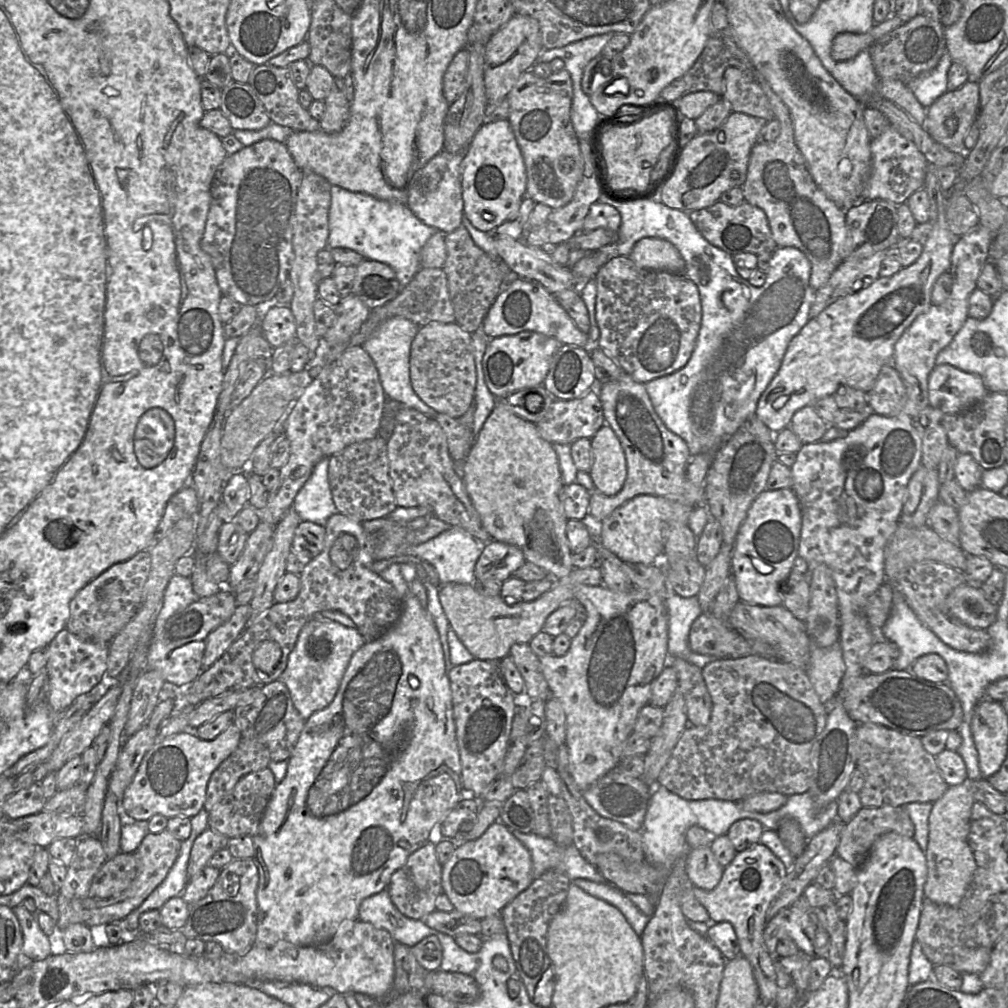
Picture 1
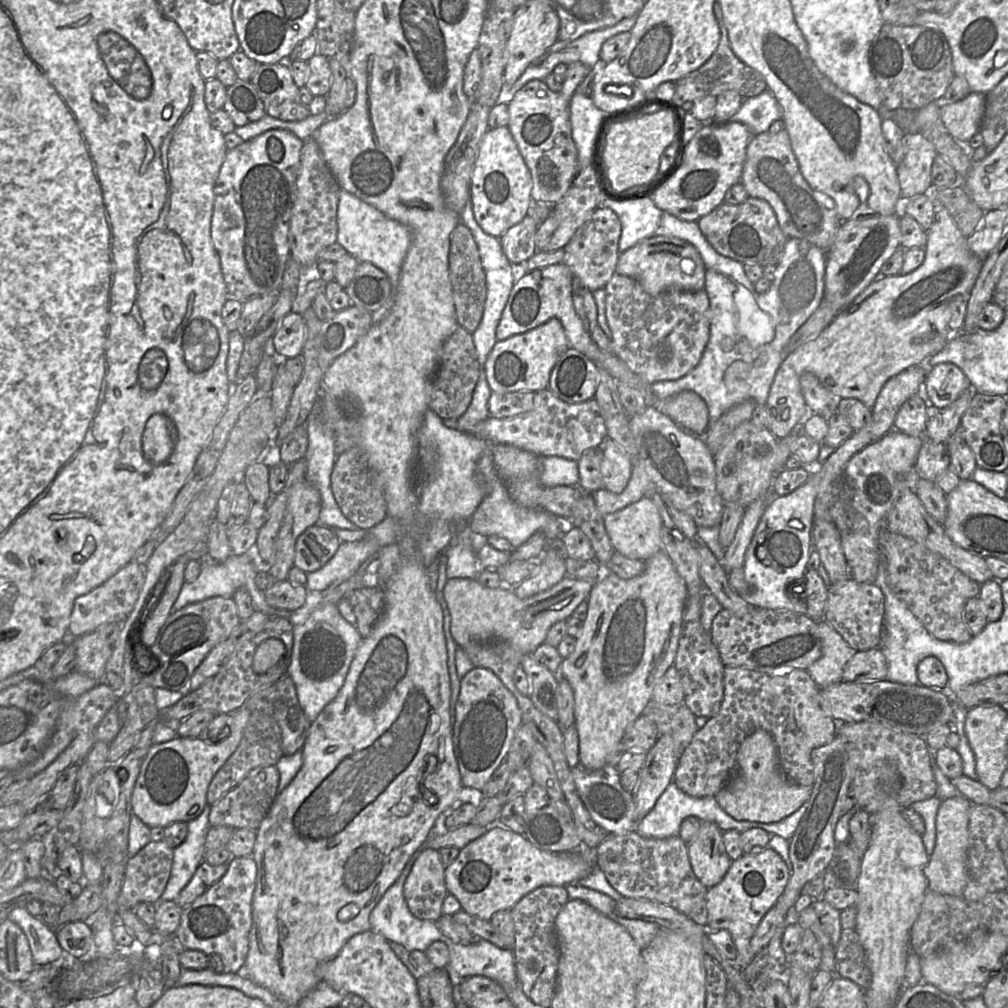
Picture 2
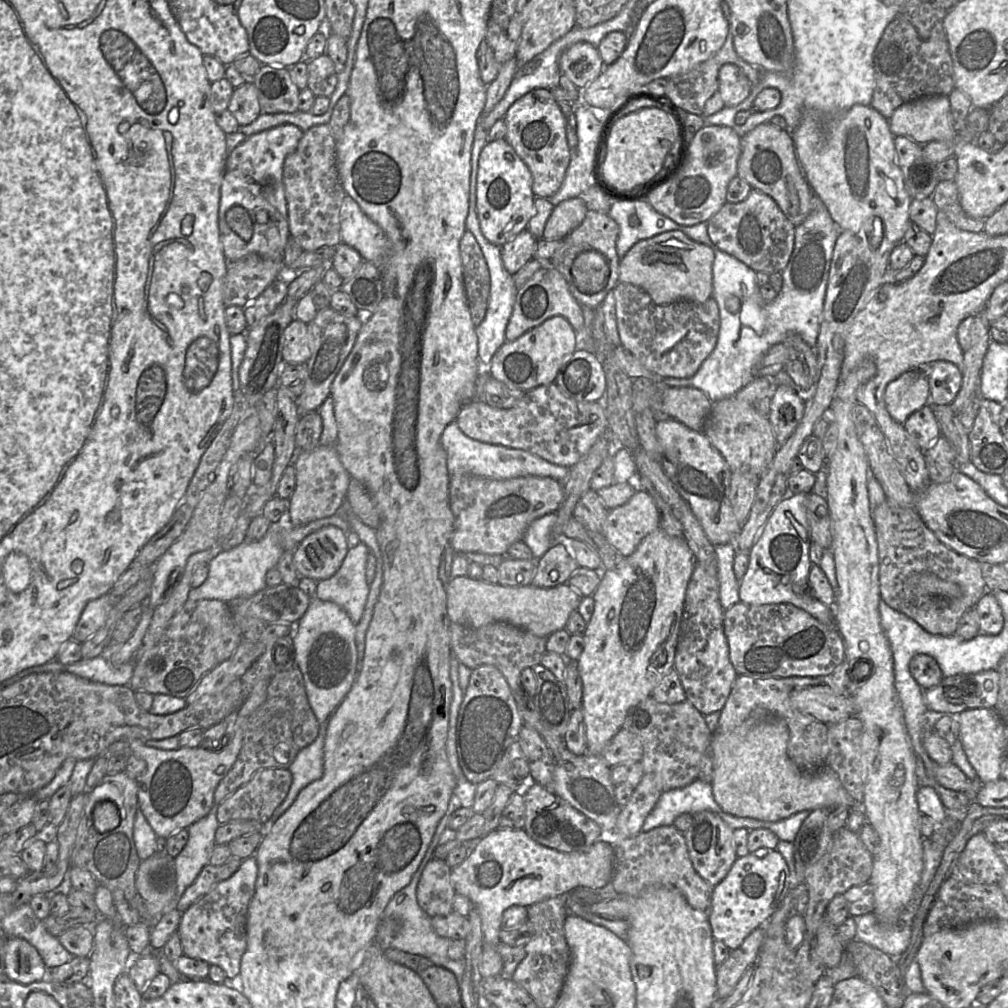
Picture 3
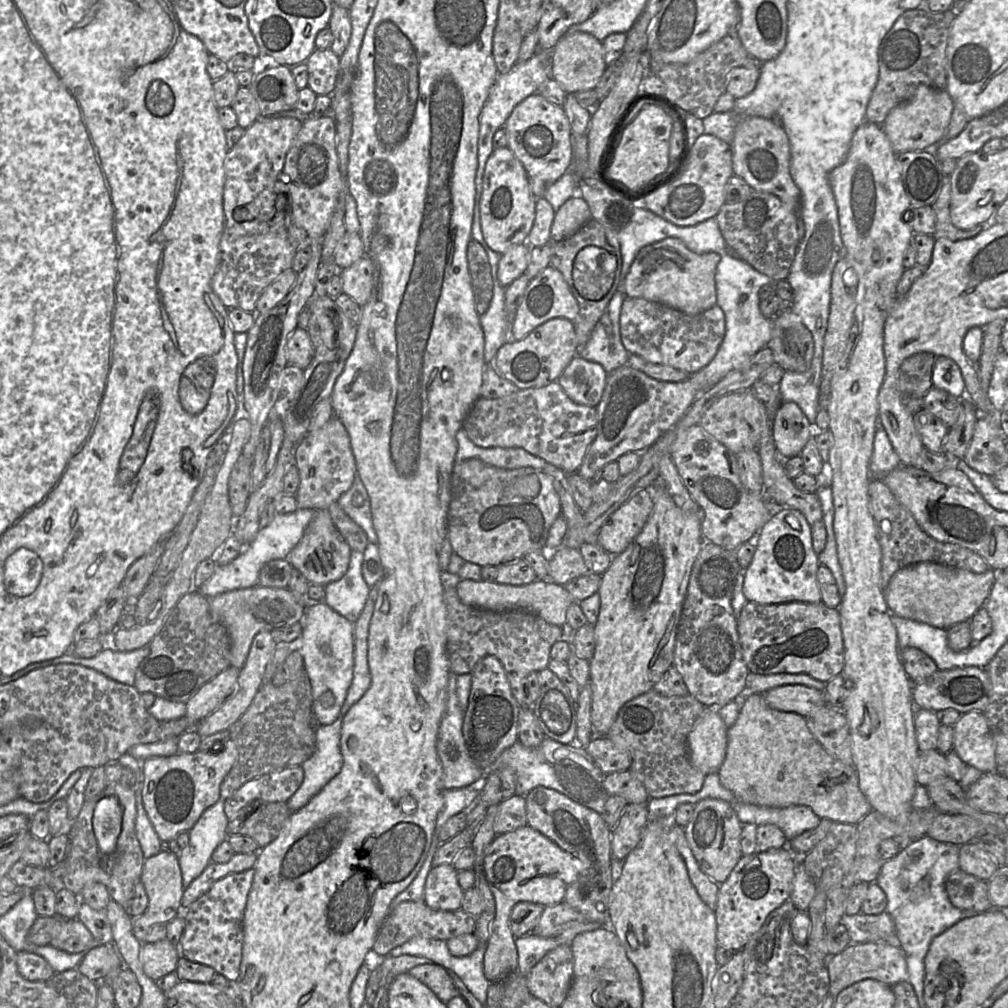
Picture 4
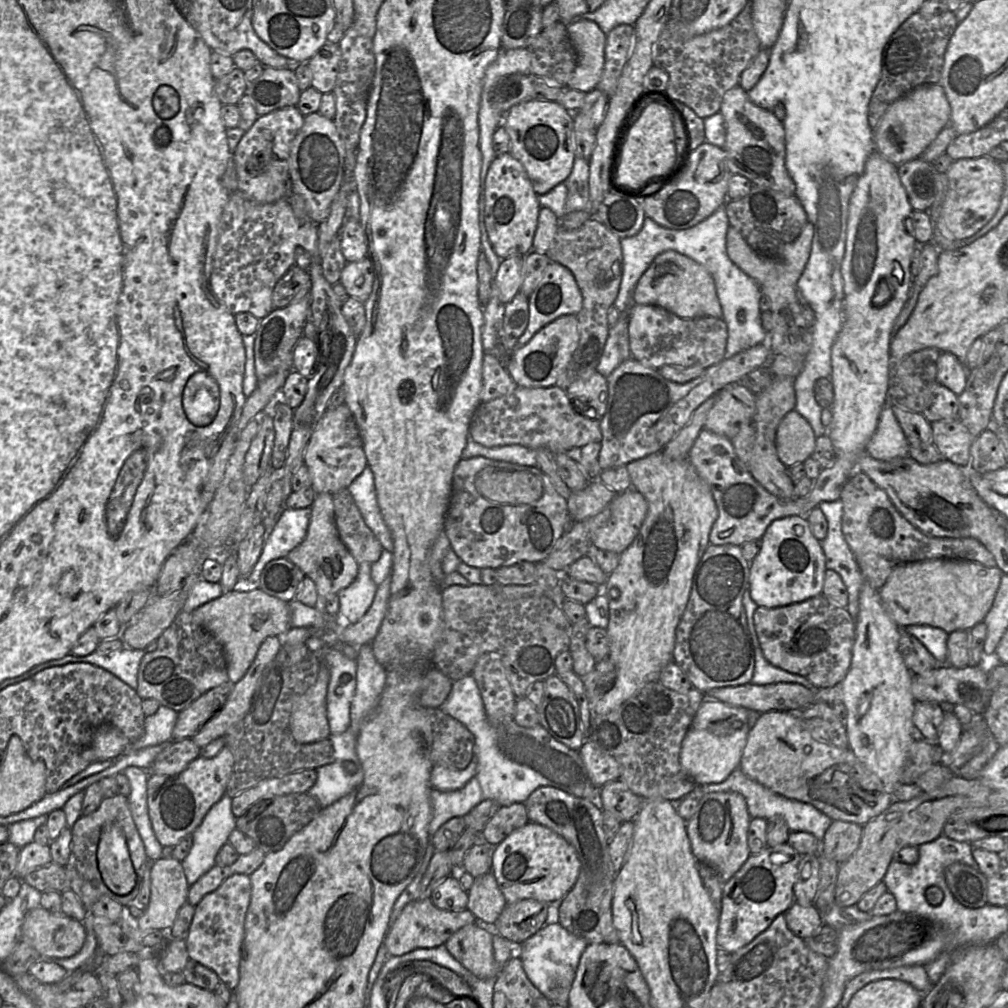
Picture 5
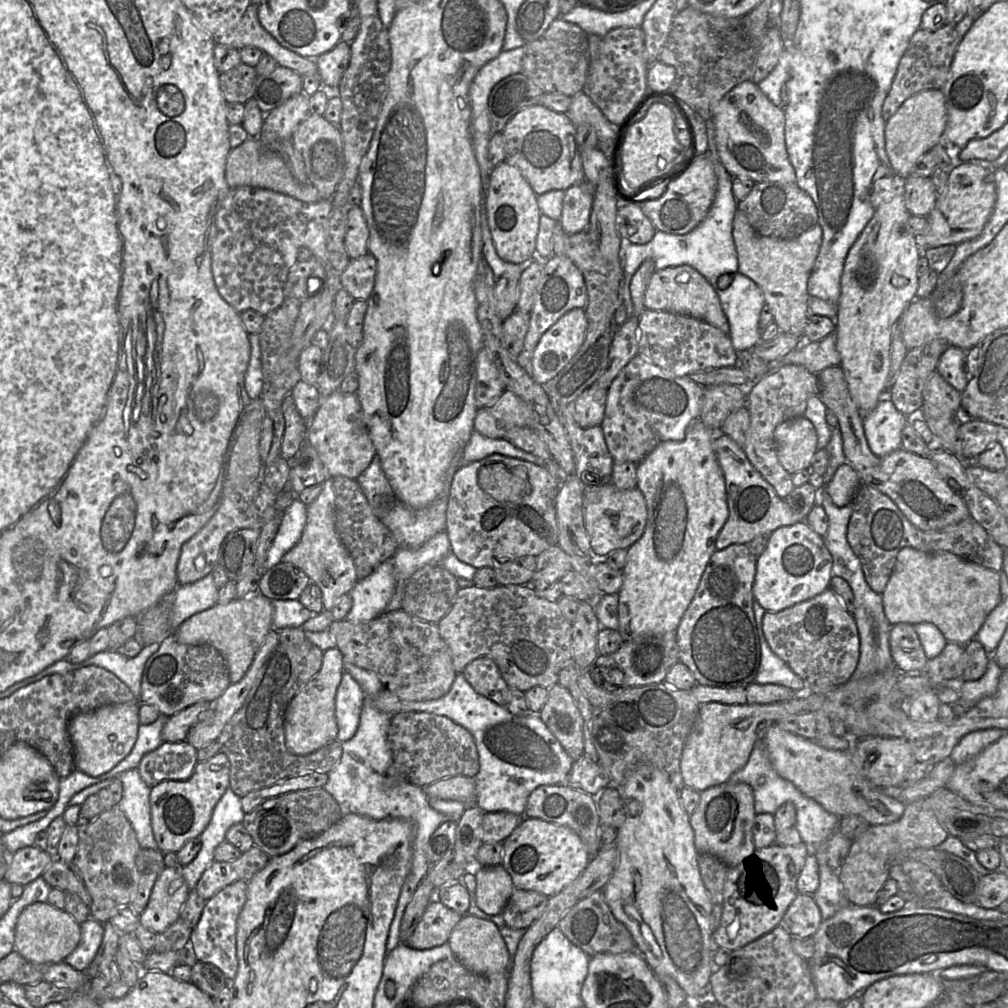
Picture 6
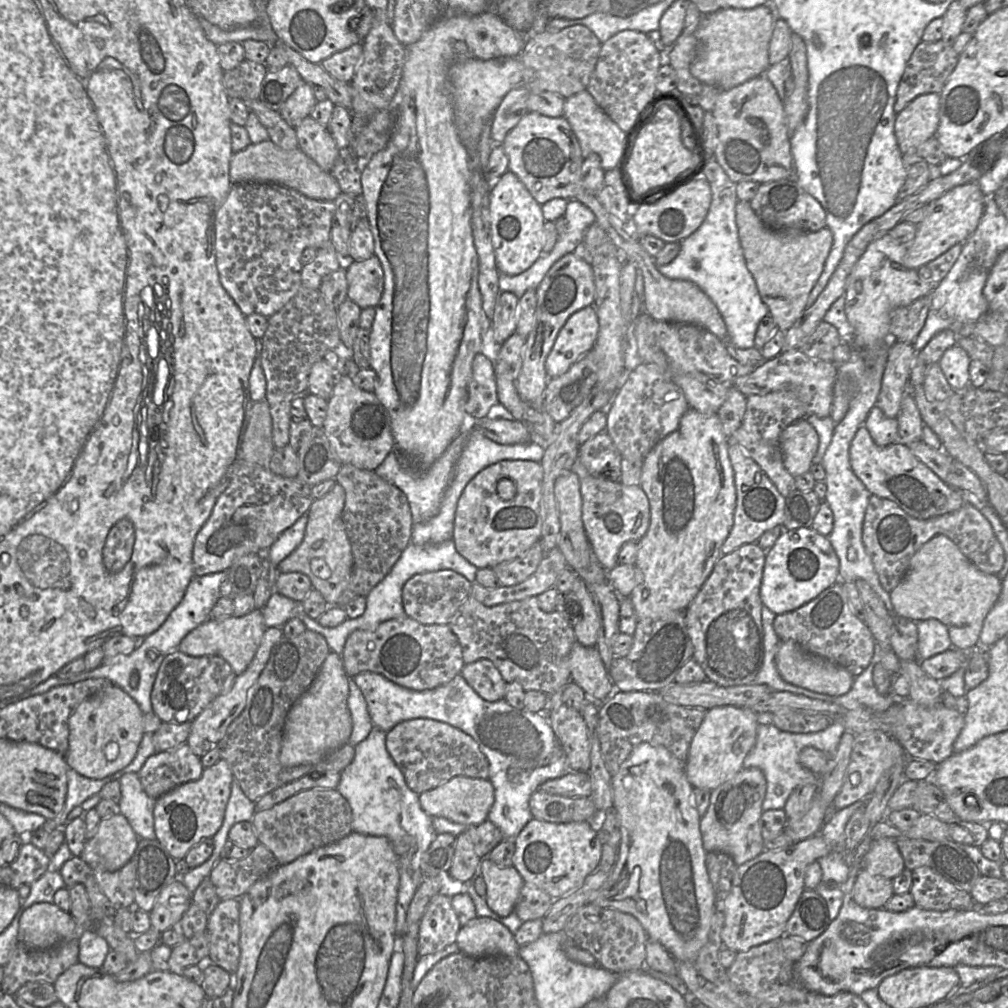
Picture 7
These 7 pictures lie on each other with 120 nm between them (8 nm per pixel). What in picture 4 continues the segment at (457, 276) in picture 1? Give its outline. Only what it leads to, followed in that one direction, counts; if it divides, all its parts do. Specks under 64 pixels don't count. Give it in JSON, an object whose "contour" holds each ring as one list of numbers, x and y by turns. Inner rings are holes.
{"contour":[[471,239,467,246,467,261,471,275,475,308,479,316,489,308,493,297,491,265,483,246]]}

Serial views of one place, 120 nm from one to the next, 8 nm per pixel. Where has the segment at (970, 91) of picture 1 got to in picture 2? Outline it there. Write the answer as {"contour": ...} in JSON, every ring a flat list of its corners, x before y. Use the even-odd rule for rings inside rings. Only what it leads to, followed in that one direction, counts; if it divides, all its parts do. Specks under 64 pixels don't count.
{"contour":[[970,92,965,98,953,103,940,102,940,117,949,133,955,141,967,141,979,132,985,110,985,94]]}

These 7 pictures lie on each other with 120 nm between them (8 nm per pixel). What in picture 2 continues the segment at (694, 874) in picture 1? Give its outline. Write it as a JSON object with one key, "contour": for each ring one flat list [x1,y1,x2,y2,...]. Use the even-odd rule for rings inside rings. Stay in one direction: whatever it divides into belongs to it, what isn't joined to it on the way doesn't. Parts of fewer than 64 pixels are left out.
{"contour":[[701,821,698,832,687,844,692,870,706,888,720,883,732,863,722,835,723,831,715,823]]}

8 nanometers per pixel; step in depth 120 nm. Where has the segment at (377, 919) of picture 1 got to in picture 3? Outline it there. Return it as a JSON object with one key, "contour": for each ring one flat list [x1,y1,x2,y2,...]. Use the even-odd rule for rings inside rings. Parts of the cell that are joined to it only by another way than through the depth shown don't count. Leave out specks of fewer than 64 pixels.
{"contour":[[434,841,433,844,431,844,431,846,427,848,427,851,419,867,411,878,411,881,407,886,405,886,393,895,383,911,382,918,399,918,401,920,401,929,391,941,392,948,428,958,430,961,433,962,434,965,443,967,451,971,456,976,456,979,460,985,465,971,466,962,464,959,456,961,448,957,448,941,450,939,439,936,435,932,431,924,431,917,429,917,421,909,416,897,416,889,421,874,429,860,434,858,434,850,438,846,438,844,438,841]]}

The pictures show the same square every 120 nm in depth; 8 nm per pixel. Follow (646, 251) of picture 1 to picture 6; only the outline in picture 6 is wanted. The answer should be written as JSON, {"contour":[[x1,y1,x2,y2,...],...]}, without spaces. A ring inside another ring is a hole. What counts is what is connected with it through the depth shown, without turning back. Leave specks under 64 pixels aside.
{"contour":[[689,265,667,267,653,273,644,295,644,307,648,310,675,313,703,320,729,336,730,327,719,297,696,269]]}

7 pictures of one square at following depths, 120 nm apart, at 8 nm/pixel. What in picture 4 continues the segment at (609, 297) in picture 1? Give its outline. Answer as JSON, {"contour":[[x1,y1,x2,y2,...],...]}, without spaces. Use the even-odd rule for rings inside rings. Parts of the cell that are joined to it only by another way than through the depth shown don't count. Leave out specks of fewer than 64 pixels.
{"contour":[[626,297,621,308,620,333,622,343,630,354,693,375,716,355,725,335,725,315,717,305,702,313,688,315,643,298]]}

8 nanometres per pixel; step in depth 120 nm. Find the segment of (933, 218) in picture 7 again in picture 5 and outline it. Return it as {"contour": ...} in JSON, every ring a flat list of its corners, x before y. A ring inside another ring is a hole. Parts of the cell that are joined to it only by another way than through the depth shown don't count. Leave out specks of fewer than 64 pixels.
{"contour":[[990,156,962,158,952,162,947,177,949,189,942,209,944,223,956,239,971,237,992,219,1000,205,1004,190,1001,164]]}

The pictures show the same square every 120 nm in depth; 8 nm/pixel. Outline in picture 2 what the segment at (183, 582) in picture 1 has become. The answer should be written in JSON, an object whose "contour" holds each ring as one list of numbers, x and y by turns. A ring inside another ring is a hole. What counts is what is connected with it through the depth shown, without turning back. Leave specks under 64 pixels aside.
{"contour":[[255,544,244,554,235,555,231,553,224,562,214,562,209,558,198,561,202,562,201,572,195,581,184,582,180,593,173,604,173,612,189,604,200,602,212,597,222,596,232,598,238,589,246,589,250,594,254,610,264,613,269,617,279,616,287,618,291,612,293,612,270,606,266,602,265,591,262,591,257,587,255,582,256,575,262,570,267,570,267,565,263,564,258,548]]}

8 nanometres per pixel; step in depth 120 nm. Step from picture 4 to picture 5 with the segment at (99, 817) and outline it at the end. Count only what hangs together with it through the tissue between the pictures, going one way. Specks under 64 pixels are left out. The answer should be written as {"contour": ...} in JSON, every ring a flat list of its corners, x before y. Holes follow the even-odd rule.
{"contour":[[107,823,102,827,97,860,103,881,114,894,127,895,134,889,137,875,118,824]]}

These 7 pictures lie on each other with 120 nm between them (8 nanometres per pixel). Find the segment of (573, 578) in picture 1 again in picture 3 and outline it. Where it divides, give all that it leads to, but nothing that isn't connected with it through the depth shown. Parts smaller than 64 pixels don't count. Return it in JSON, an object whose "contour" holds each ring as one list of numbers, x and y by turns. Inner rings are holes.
{"contour":[[466,576,452,578,446,589,447,612,452,623,471,628,479,628,493,622,506,622,522,628,535,636,547,638,554,632,565,629,569,616,578,609,582,597,568,583,554,588,539,588,532,584,522,587,490,584,482,579,475,580]]}

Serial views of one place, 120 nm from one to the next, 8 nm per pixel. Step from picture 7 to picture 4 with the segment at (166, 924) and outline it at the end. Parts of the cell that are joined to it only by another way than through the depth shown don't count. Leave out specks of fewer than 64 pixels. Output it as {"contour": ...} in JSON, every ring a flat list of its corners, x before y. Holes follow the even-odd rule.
{"contour":[[160,851,158,854,145,859,140,881,147,893,148,907,141,916,134,918,133,934,144,943,146,935,154,925,168,924,183,912,181,900,185,889,182,883,178,857,170,851]]}

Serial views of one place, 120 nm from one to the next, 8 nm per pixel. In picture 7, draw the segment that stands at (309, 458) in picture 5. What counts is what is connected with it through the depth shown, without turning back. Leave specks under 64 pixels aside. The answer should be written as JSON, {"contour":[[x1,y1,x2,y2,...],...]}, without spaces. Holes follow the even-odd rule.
{"contour":[[348,375,337,377,327,402,327,414,320,430,342,465,351,464,359,469,375,470,395,448,387,409,373,392,359,389]]}

